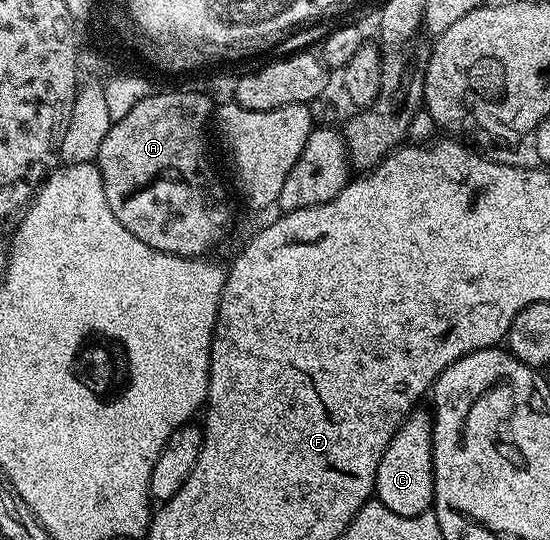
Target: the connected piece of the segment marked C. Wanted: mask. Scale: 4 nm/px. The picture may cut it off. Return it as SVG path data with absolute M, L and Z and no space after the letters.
M427 408L413 409L390 439L376 472L374 493L382 504L398 515L413 517L429 512L430 498L434 495L434 475L430 472L430 413Z

